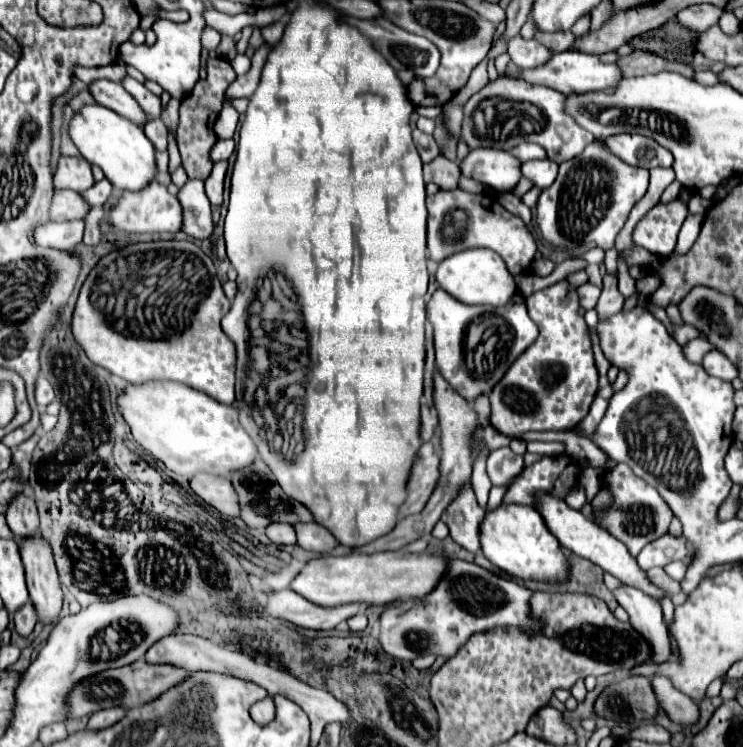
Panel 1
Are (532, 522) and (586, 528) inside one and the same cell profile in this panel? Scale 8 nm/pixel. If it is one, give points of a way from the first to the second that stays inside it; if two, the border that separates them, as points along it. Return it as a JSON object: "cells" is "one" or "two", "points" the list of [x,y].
{"cells":"two","points":[[535,508],[542,516],[542,519],[544,519],[548,531],[556,537],[560,542],[561,548],[563,548]]}

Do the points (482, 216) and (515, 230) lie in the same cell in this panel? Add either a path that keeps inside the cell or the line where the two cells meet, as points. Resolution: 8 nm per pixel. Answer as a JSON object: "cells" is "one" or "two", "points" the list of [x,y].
{"cells":"one","points":[[499,227]]}

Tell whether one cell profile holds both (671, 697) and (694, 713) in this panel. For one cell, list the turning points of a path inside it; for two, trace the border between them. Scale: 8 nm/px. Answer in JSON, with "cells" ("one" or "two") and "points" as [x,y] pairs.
{"cells":"one","points":[[683,704]]}

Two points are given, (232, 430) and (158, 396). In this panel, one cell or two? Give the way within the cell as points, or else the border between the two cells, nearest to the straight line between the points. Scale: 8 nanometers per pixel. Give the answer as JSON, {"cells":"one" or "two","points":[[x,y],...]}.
{"cells":"one","points":[[215,432],[201,440]]}

